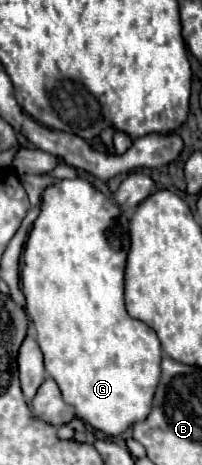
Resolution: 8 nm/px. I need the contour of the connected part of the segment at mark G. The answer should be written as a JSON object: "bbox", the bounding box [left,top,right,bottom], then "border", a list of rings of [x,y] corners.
{"bbox":[20,177,160,435],"border":[[[74,177],[74,179],[64,179],[56,185],[48,185],[42,195],[40,195],[40,213],[32,225],[32,231],[28,233],[28,239],[26,239],[26,245],[24,245],[24,267],[20,271],[20,283],[22,283],[22,293],[26,297],[26,311],[28,311],[28,317],[32,319],[34,327],[36,327],[36,341],[42,349],[42,355],[44,355],[44,367],[46,367],[46,373],[58,383],[60,391],[62,391],[62,397],[66,403],[70,403],[76,411],[76,417],[80,417],[84,423],[92,425],[94,429],[106,433],[106,435],[120,435],[124,433],[132,423],[136,421],[142,421],[146,419],[146,415],[150,413],[150,403],[152,403],[152,397],[154,397],[154,391],[156,391],[156,385],[158,385],[158,379],[160,379],[160,341],[156,337],[156,333],[142,321],[138,319],[132,319],[128,313],[126,313],[126,307],[124,307],[124,269],[126,269],[126,257],[128,257],[128,233],[124,233],[124,245],[118,241],[116,233],[112,231],[114,227],[122,227],[122,231],[128,231],[128,223],[120,223],[118,219],[122,217],[122,209],[110,201],[100,189],[96,189],[88,179],[84,177]]]}

